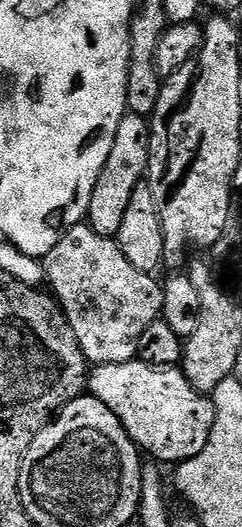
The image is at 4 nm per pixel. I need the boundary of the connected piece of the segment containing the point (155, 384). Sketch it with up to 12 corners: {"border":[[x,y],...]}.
{"border":[[93,366],[87,390],[158,463],[207,448],[213,399],[177,366]]}

